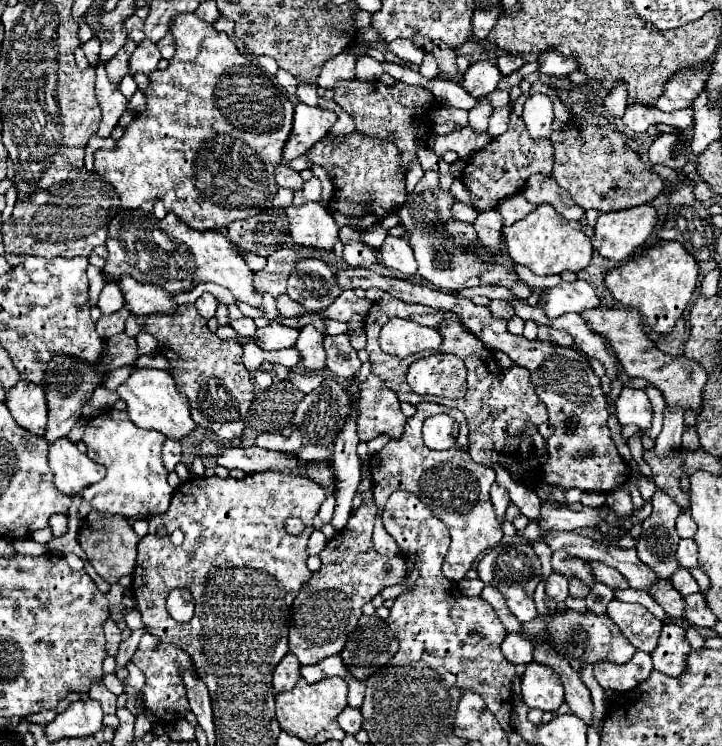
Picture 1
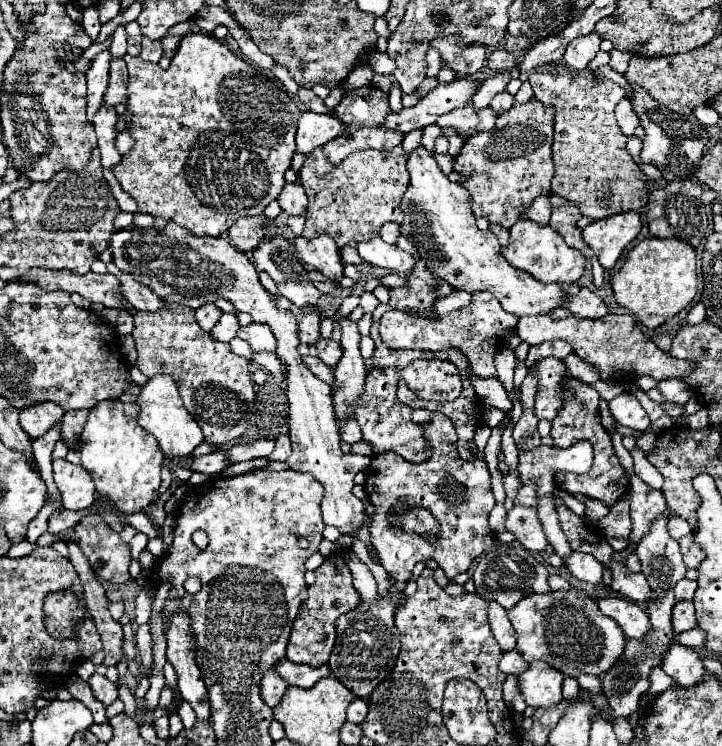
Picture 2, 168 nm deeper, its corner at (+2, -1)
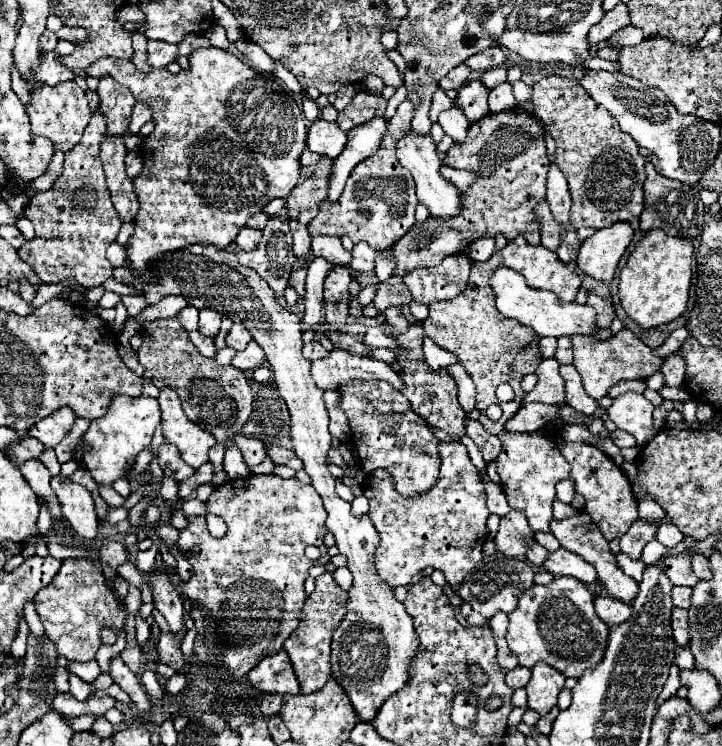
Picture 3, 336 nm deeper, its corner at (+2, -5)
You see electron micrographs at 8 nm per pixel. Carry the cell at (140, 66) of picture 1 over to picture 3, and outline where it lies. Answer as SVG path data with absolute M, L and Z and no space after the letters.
M148 40L148 64L154 68L166 68L178 60L178 48L162 40Z

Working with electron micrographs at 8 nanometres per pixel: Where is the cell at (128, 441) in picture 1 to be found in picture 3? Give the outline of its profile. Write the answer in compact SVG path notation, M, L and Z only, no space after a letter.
M114 396L106 414L102 418L92 420L88 432L82 436L84 444L88 446L82 464L98 484L110 486L114 480L124 476L126 462L134 460L140 454L140 450L144 450L152 442L152 434L158 422L160 422L160 406L156 398Z

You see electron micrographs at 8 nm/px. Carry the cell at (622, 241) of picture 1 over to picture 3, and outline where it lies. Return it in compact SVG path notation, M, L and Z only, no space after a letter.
M616 222L608 228L596 230L594 236L584 240L578 250L578 268L600 282L612 282L616 266L632 242L632 236L634 230L628 222Z

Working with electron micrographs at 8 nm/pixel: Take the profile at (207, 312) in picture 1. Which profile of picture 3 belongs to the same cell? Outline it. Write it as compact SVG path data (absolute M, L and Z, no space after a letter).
M208 308L200 310L200 334L214 338L220 332L221 322L222 314L208 310Z

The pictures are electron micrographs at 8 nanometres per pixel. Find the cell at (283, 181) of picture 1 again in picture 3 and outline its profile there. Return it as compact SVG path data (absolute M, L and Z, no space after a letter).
M290 220L290 230L292 230L292 236L294 236L294 254L298 260L306 260L310 256L310 234L306 230L304 224L296 222L296 220Z

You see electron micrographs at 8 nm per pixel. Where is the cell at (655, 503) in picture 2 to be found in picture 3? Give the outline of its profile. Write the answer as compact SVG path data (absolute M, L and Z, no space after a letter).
M636 520L630 530L620 538L620 550L628 554L632 560L640 560L642 548L656 536L656 526L646 524L642 520Z

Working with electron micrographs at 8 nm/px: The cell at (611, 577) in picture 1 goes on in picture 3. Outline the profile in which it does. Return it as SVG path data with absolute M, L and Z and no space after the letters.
M558 548L556 552L550 552L550 558L546 558L544 568L554 576L574 576L580 578L586 584L596 582L596 570L586 560L582 560L578 554L572 554L568 550Z

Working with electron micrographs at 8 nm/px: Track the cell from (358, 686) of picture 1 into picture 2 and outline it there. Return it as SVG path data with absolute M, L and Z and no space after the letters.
M354 696L354 700L348 706L348 720L354 724L362 724L366 714L368 714L368 702L364 698Z

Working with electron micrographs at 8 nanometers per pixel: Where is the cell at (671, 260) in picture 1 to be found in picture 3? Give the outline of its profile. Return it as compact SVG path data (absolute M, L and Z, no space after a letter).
M654 228L630 252L620 274L620 302L626 314L642 328L654 328L684 314L692 276L692 250L688 238L674 238Z

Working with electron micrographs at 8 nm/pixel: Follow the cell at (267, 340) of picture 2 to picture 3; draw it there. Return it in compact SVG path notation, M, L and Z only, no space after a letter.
M232 324L232 328L228 330L226 334L226 346L234 348L234 350L244 350L244 346L252 340L250 332L244 328L244 326L238 326L238 324Z

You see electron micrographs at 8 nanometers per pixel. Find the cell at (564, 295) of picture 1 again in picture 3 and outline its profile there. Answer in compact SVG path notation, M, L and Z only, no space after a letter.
M590 294L588 296L588 304L594 306L596 314L598 314L598 328L610 328L612 320L614 320L614 306L612 306L612 300L608 298L600 298L596 294Z

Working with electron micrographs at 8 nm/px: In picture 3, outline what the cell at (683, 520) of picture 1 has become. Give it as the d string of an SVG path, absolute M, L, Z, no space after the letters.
M664 522L656 532L656 540L666 548L674 548L678 542L682 542L682 538L684 538L684 534L670 522Z

